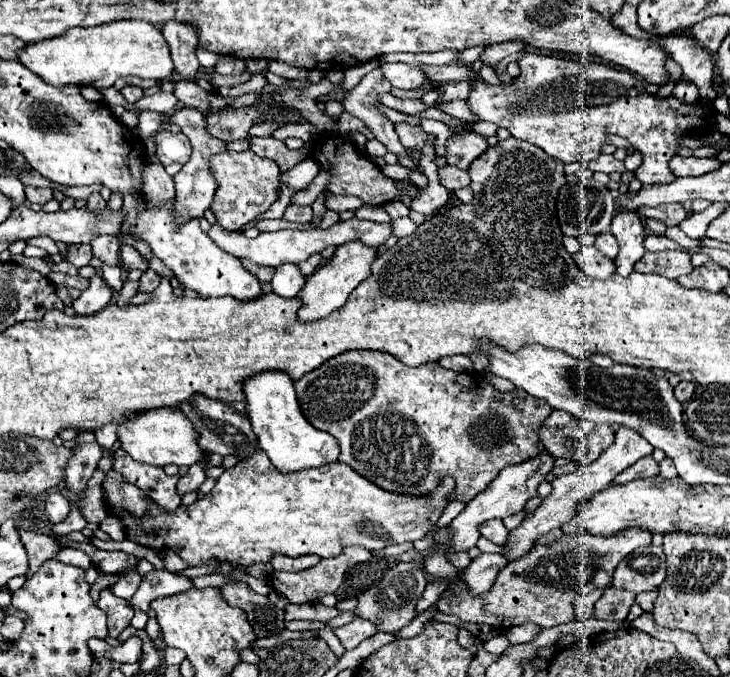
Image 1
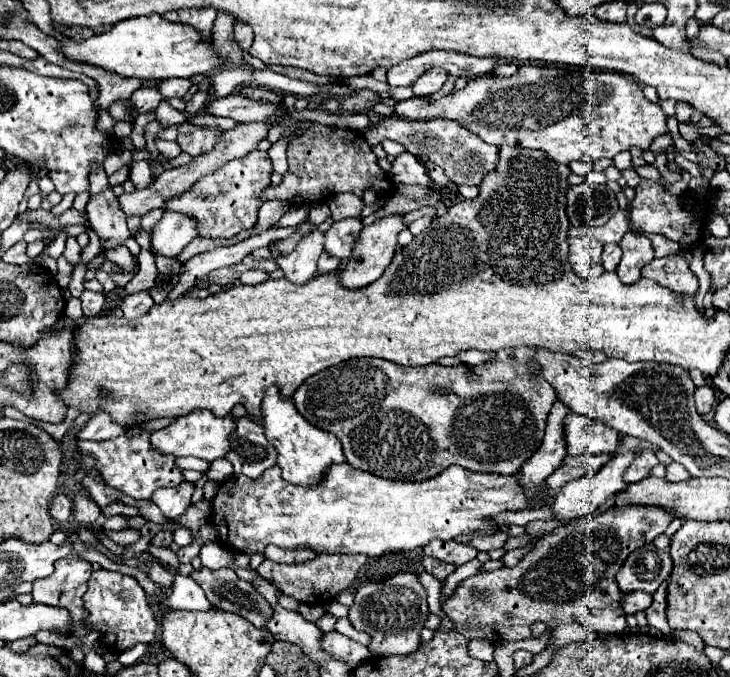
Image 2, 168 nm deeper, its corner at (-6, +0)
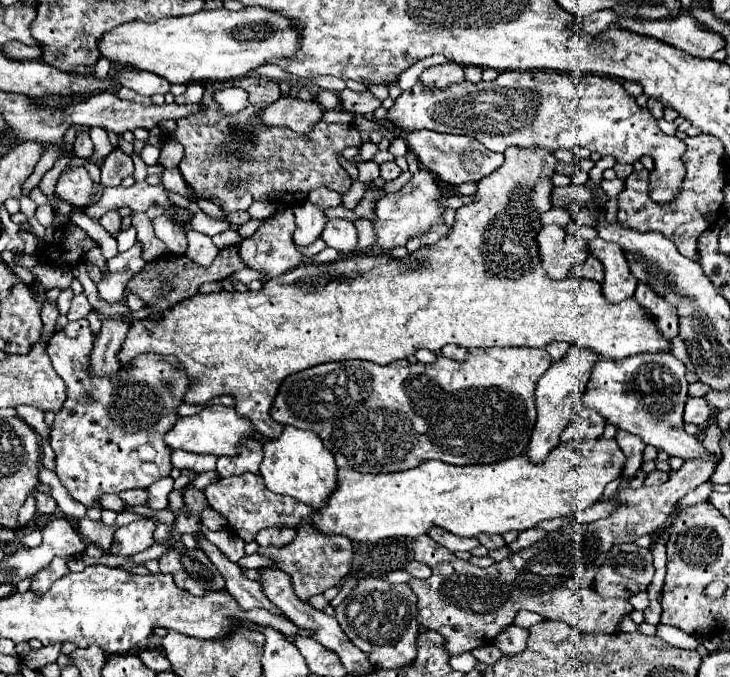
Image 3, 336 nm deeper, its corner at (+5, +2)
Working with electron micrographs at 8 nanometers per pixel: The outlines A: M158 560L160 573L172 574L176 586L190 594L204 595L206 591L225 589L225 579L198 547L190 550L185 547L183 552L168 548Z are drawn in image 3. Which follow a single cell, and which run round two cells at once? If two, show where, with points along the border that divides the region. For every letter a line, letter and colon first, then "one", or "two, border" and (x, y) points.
A: one

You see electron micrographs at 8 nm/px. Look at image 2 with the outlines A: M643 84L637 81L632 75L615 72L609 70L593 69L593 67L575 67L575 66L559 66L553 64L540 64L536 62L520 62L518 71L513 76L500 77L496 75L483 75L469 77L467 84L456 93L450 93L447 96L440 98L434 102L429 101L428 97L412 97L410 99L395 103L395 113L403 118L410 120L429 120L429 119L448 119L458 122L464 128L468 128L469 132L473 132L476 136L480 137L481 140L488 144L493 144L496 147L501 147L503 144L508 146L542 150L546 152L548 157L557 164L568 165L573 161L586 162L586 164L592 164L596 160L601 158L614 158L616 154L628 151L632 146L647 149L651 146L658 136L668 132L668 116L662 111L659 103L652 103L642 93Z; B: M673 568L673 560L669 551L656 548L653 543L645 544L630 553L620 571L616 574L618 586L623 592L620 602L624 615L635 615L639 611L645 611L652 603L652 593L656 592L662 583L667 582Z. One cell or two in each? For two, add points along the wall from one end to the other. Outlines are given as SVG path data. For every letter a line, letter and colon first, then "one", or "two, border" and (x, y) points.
A: one
B: two, border (623, 594), (634, 590), (643, 590), (650, 594)

